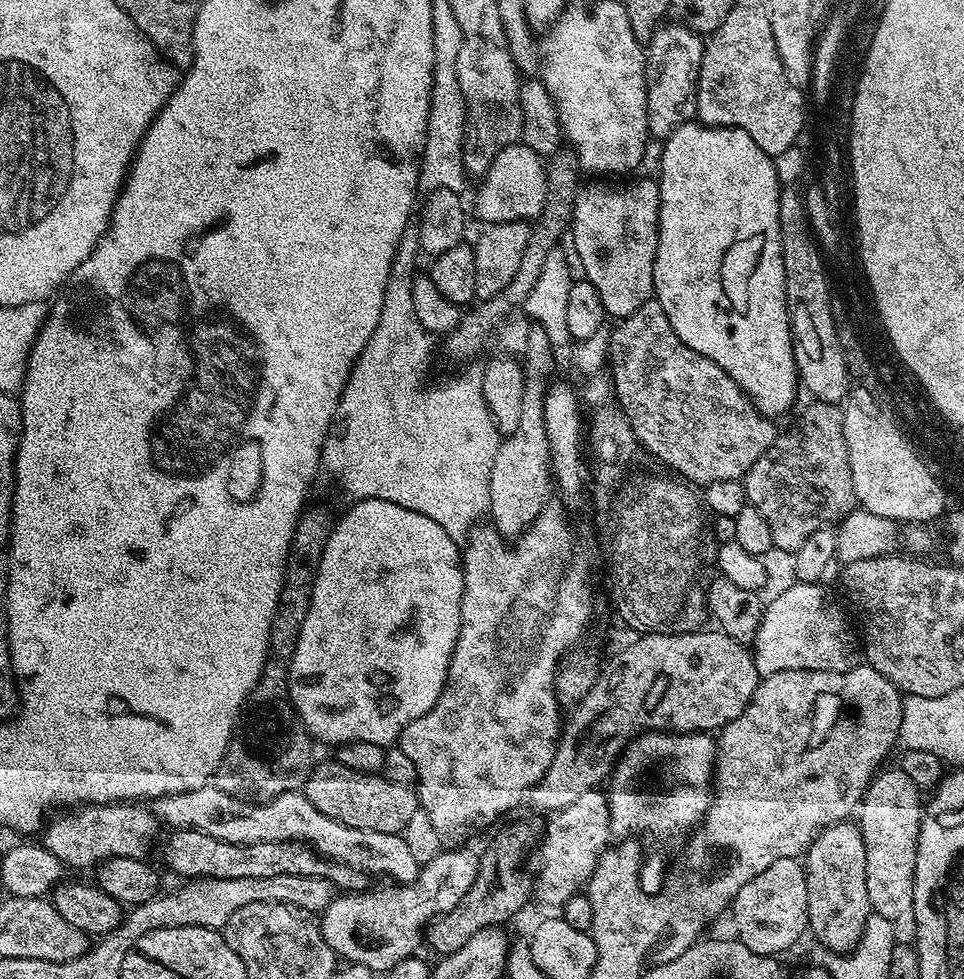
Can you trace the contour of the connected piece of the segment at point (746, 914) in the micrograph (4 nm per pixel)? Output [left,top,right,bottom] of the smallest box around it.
[730,859,808,956]

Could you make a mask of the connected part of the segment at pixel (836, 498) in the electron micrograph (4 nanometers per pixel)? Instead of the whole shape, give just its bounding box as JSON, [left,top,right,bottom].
[742,401,857,554]

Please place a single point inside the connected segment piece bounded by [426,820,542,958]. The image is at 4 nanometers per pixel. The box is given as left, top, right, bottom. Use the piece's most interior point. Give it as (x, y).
(501, 888)

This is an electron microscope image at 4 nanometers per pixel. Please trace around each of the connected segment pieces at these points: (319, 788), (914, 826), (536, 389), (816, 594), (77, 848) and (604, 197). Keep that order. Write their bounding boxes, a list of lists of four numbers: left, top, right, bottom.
[[302,762,418,834],[858,766,924,922],[489,314,554,538],[754,582,858,677],[42,802,162,869],[570,178,660,318]]

